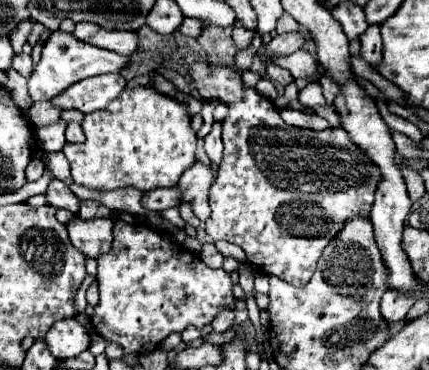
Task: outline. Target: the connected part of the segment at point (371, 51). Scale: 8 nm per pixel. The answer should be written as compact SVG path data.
M369 26L367 32L361 34L361 56L371 66L381 62L381 34L379 34L379 26Z

